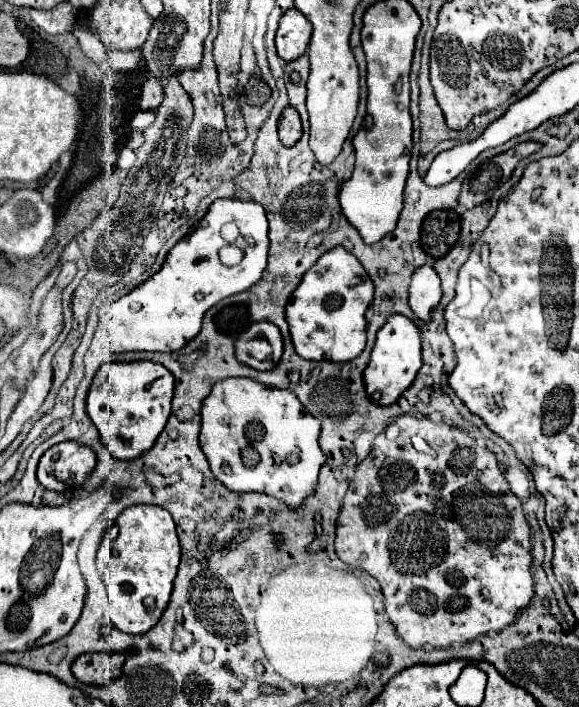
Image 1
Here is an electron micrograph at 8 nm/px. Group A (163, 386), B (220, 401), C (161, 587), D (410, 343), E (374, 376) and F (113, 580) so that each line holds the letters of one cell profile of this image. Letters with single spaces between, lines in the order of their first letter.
A
B
C F
D E

